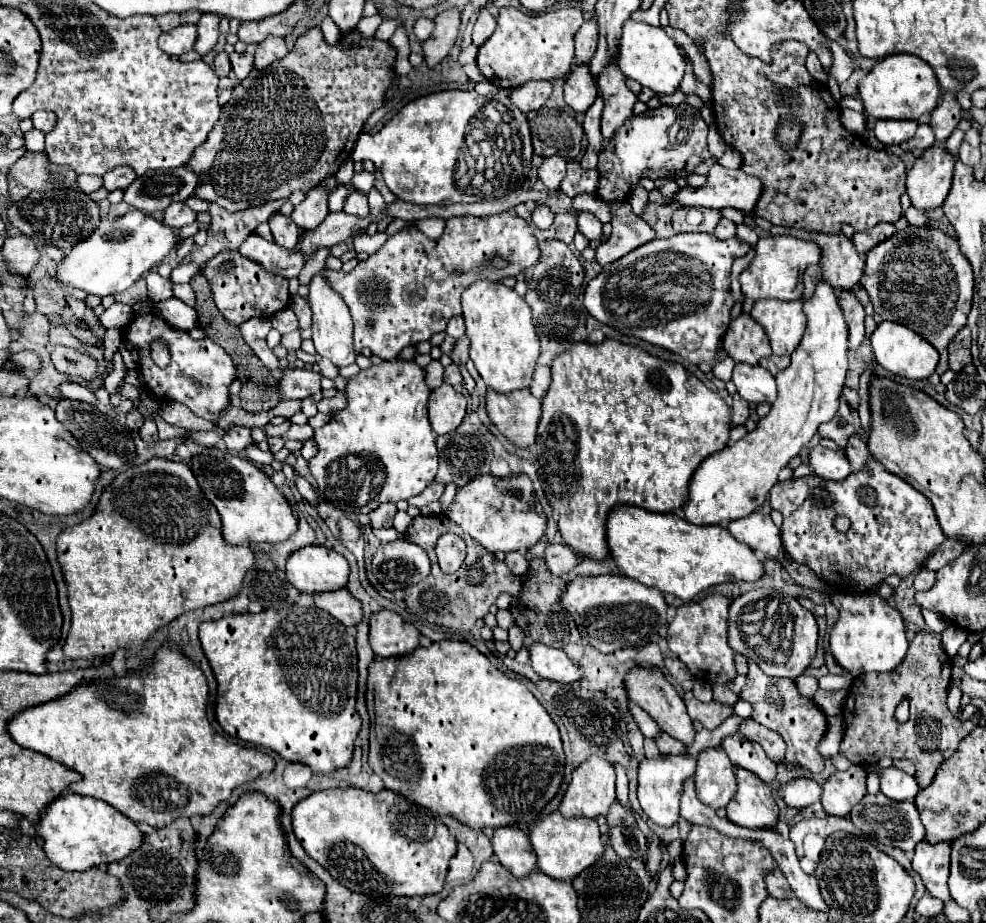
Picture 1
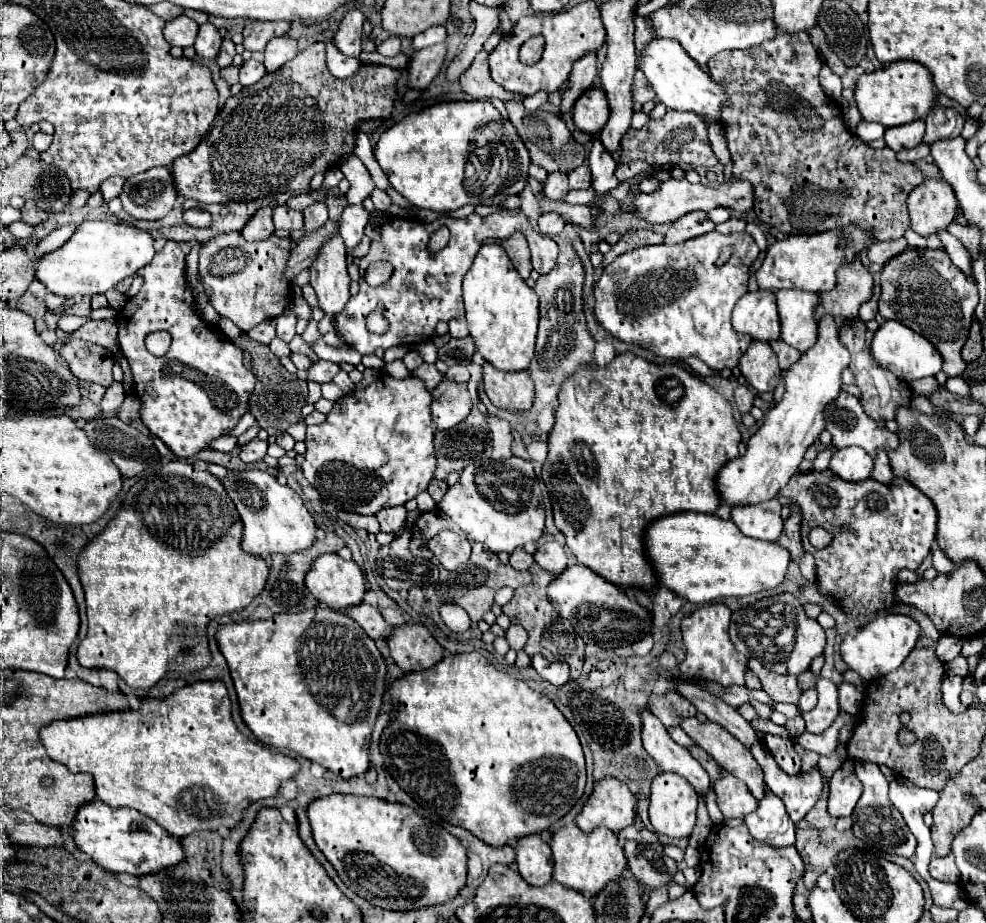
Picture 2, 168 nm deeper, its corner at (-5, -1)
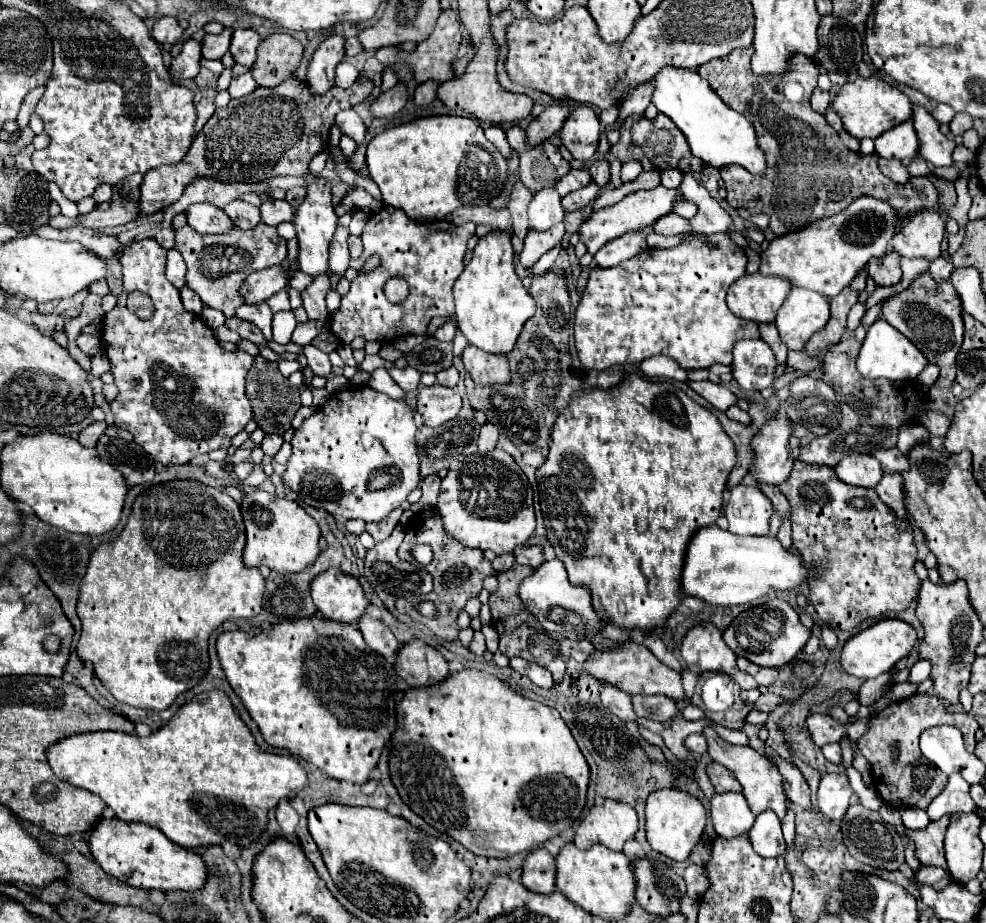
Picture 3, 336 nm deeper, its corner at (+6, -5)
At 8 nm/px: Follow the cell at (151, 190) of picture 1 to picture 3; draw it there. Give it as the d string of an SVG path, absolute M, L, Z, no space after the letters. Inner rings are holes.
M132 174L120 180L112 188L108 210L98 208L98 210L92 210L90 214L80 214L78 218L56 216L56 218L50 218L50 224L54 228L68 228L68 226L80 224L80 226L90 226L100 230L104 226L122 226L122 224L134 222L136 218L140 218L140 184L142 184L142 176Z

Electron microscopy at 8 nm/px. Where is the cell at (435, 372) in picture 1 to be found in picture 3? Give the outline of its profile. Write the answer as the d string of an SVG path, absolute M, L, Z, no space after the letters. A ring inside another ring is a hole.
M406 366L406 368L390 368L388 372L404 392L416 392L418 390L422 374L416 372L416 368L410 368L410 366Z

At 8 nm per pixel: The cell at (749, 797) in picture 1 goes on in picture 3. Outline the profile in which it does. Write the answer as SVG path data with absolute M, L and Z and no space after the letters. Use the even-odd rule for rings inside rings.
M770 810L758 814L754 826L748 832L748 838L754 846L754 852L760 856L784 856L786 842L780 828L780 818Z

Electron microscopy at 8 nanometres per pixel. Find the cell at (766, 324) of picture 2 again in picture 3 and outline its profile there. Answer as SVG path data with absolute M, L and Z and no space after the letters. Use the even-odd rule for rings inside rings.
M746 274L736 280L726 296L732 314L756 324L772 324L792 284L780 276Z

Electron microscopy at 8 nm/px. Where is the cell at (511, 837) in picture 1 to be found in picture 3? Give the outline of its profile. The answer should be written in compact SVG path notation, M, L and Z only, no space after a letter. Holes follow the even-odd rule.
M534 848L522 864L522 884L538 894L550 894L556 882L556 864L546 848Z

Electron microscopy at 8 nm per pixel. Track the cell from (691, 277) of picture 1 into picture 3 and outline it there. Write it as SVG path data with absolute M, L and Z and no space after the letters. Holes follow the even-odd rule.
M722 232L712 236L692 236L668 250L648 248L632 256L632 260L612 268L592 268L574 322L574 338L582 364L586 368L606 370L614 364L640 364L656 354L674 358L684 370L732 364L732 346L738 340L758 338L758 326L736 318L724 300L730 284L746 274L746 262L746 252L734 244L728 232Z

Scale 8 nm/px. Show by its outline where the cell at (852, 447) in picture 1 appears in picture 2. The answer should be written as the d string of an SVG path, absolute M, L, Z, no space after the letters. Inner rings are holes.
M877 452L877 460L875 460L875 472L871 474L877 482L881 484L891 484L891 480L895 478L893 470L891 470L891 462L887 452Z

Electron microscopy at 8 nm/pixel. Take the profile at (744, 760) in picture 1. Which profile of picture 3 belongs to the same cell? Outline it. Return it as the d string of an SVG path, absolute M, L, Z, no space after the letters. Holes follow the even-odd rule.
M628 642L628 644L620 644L620 650L614 650L614 652L608 652L598 644L594 644L594 646L598 650L598 656L594 656L592 660L588 660L584 664L584 668L592 676L604 680L606 684L618 686L620 690L624 690L628 694L644 694L644 696L646 694L664 694L672 700L686 700L680 674L676 670L668 668L666 664L662 664L646 646Z

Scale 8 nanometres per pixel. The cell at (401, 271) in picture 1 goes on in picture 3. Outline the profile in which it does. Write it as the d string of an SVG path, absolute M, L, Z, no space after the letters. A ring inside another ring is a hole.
M384 206L380 212L372 214L364 226L362 242L364 252L358 260L350 260L352 268L362 268L368 256L378 254L382 264L370 274L360 274L352 280L350 292L342 296L340 308L330 316L330 332L342 342L350 344L354 338L364 338L366 342L388 344L402 336L424 336L430 318L454 316L454 296L452 284L464 270L464 252L468 238L474 236L476 224L468 222L454 226L450 222L430 222L416 224L408 220L400 208ZM400 276L408 282L410 294L402 304L390 304L382 292L388 278Z

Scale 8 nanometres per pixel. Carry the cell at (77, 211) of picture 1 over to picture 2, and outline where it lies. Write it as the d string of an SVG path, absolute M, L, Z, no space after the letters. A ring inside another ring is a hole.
M27 202L23 206L23 210L21 210L21 220L27 222L27 224L31 224L31 226L37 226L37 224L43 224L47 220L47 212L41 210L37 204Z

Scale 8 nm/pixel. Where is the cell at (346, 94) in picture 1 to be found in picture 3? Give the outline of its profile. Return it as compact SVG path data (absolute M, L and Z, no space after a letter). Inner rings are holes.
M292 76L276 88L256 88L244 100L230 100L226 108L218 108L194 138L188 154L176 166L154 168L142 182L142 216L154 214L174 204L188 184L200 178L232 180L232 182L266 182L278 176L304 178L308 162L330 146L330 126L340 110L366 102L374 82L360 76L350 88L334 86L322 96L312 96L308 84Z

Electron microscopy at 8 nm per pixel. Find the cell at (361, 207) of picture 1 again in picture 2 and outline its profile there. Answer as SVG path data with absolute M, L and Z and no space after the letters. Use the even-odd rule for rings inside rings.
M347 206L343 210L343 216L339 220L339 230L347 250L351 250L361 242L367 222L369 222L369 214L365 212L363 206Z

